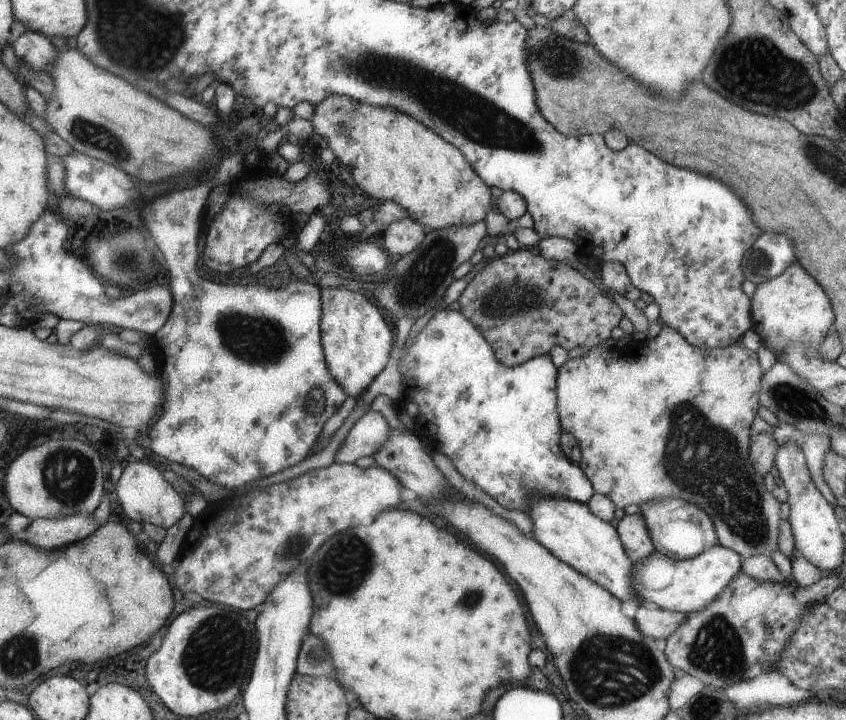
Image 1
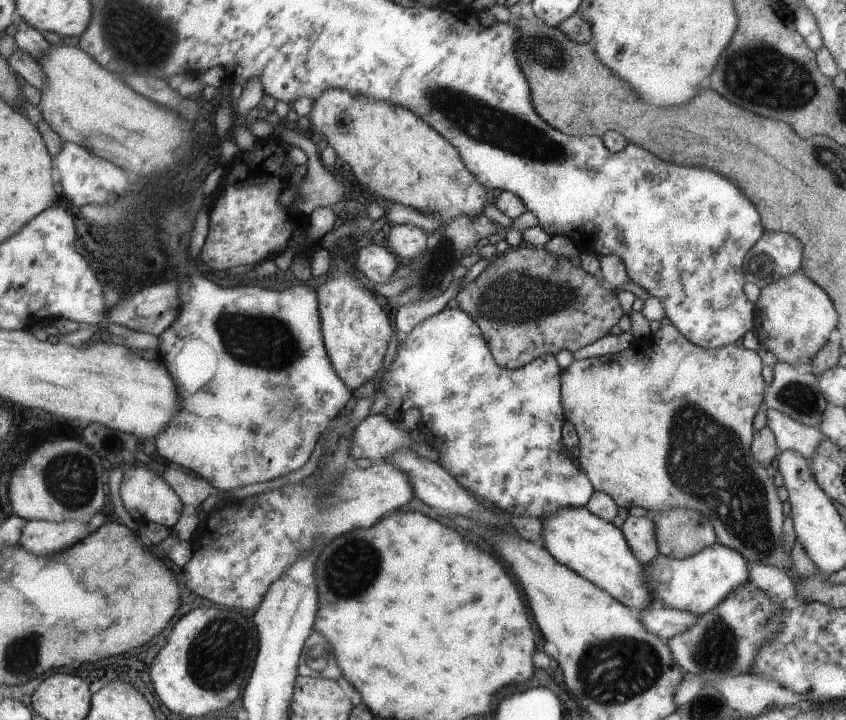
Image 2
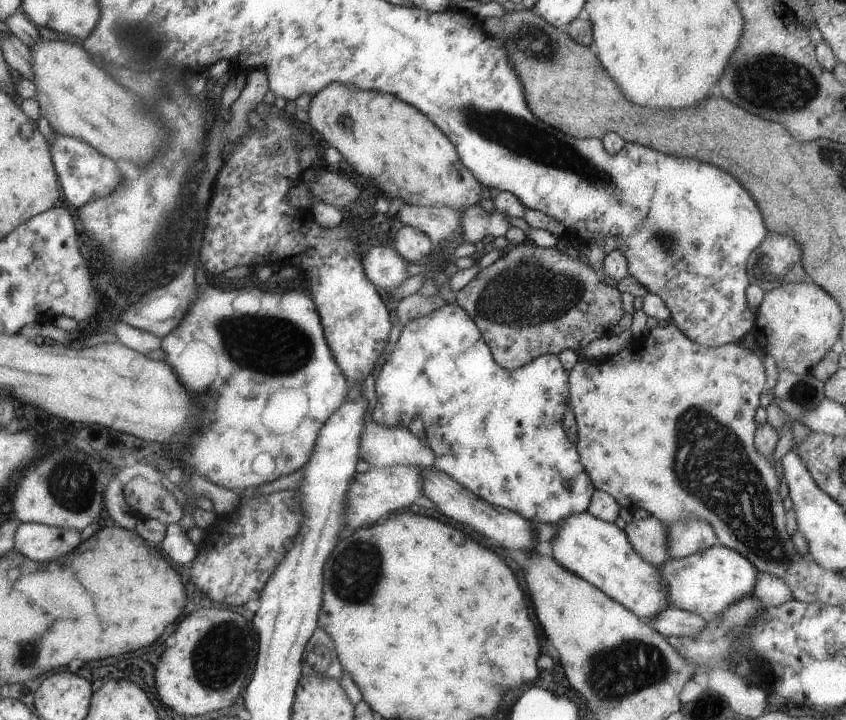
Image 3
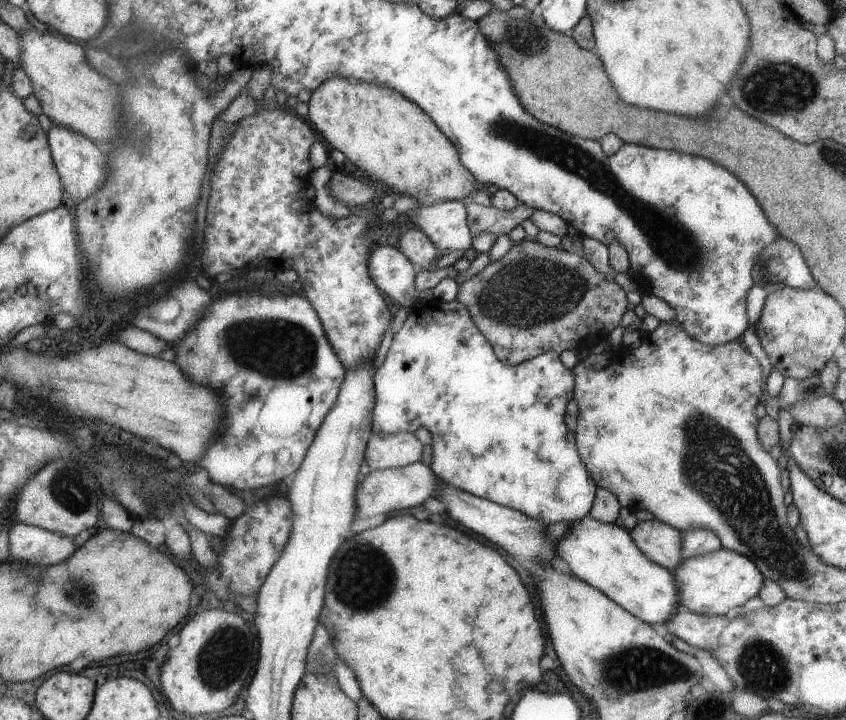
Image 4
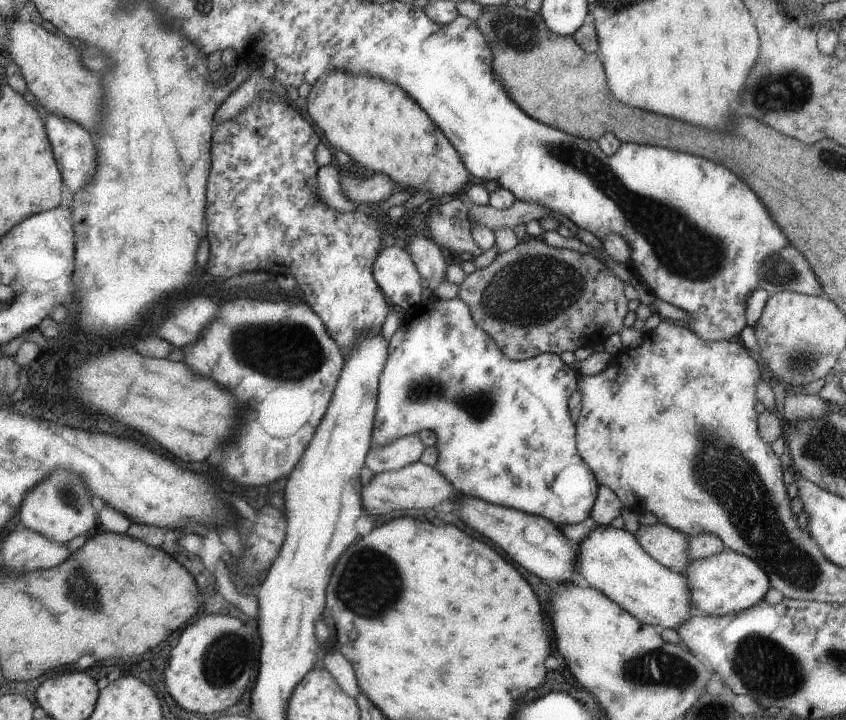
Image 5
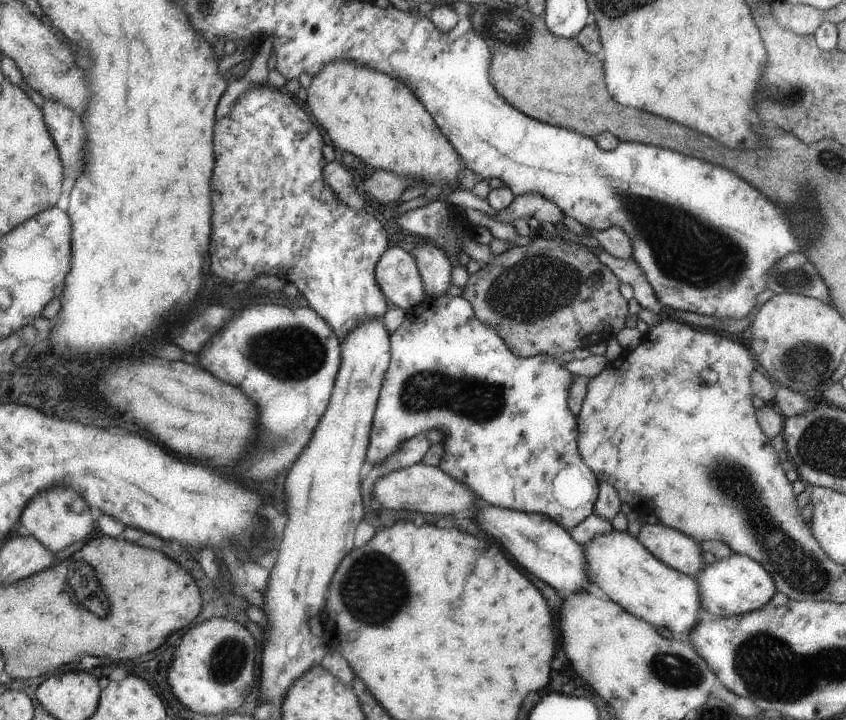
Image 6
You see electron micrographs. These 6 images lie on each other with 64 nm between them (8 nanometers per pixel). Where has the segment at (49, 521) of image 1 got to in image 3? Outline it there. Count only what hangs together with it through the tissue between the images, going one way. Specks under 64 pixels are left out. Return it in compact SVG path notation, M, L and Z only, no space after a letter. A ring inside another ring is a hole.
M20 523L14 535L17 554L33 562L47 562L65 556L83 542L79 530L63 530L45 524Z

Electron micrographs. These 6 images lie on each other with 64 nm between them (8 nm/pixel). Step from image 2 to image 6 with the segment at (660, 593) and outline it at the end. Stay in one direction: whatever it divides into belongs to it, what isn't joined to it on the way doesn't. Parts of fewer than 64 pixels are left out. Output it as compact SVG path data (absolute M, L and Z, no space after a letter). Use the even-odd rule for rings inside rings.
M731 553L721 558L719 562L706 564L703 570L699 570L699 576L695 576L694 580L700 587L705 617L729 618L729 616L754 613L755 610L767 606L778 590L769 571L754 559L737 553Z

